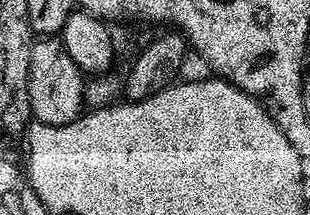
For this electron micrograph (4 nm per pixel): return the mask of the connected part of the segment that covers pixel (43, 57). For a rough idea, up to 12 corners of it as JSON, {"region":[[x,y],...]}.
{"region":[[55,37],[32,42],[29,105],[45,125],[85,107],[85,76]]}

